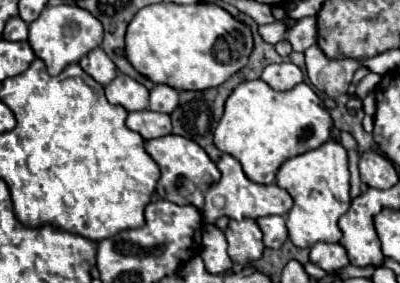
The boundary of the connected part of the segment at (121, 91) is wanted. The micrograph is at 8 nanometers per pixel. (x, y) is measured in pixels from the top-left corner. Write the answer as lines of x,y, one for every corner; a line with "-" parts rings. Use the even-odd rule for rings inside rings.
118,76
108,86
104,86
106,98
110,104
120,104
128,112
148,108
148,90
130,76

